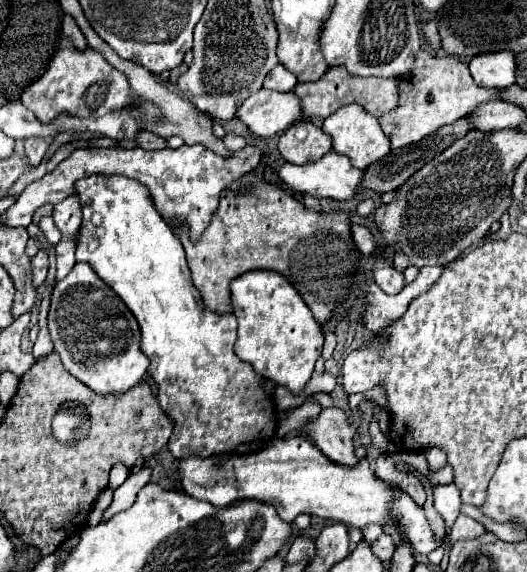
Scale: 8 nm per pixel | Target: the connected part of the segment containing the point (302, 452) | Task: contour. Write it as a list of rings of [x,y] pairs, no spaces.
[[[303,436],[271,440],[267,446],[251,454],[215,454],[209,458],[189,456],[179,460],[177,474],[187,496],[205,500],[217,508],[227,508],[241,500],[261,500],[273,504],[279,518],[285,522],[293,522],[299,514],[313,514],[357,528],[371,522],[383,526],[387,520],[397,522],[399,518],[399,528],[407,534],[415,552],[429,554],[439,548],[423,510],[407,494],[377,480],[365,458],[353,468],[333,464],[317,446],[313,446],[313,442],[309,442],[309,438]]]

